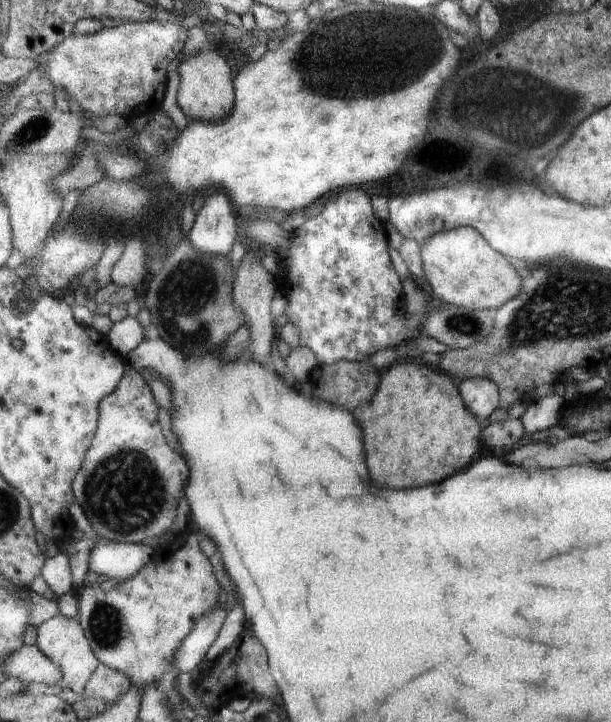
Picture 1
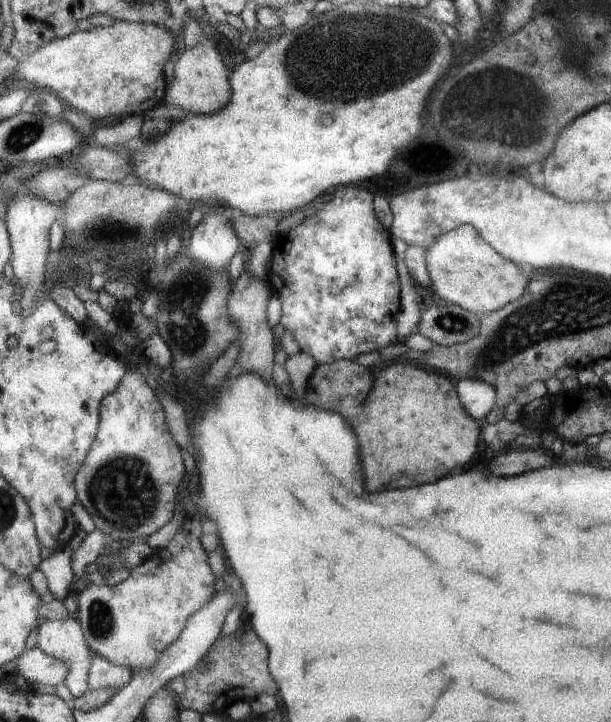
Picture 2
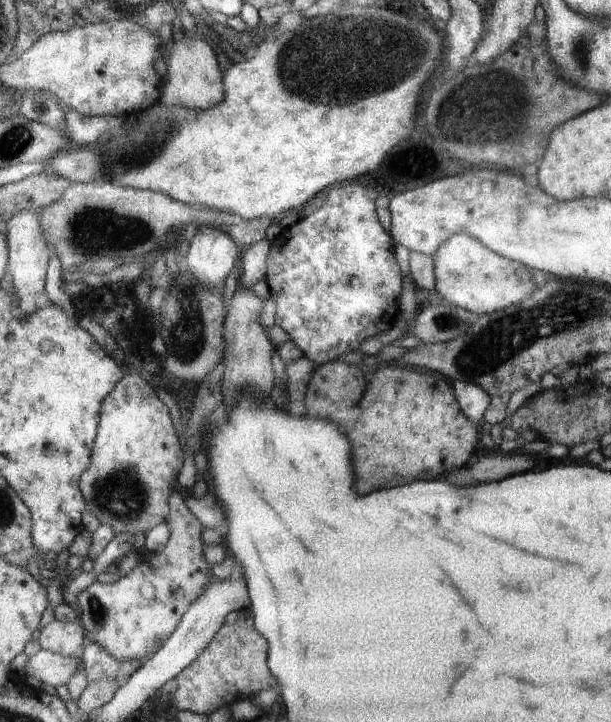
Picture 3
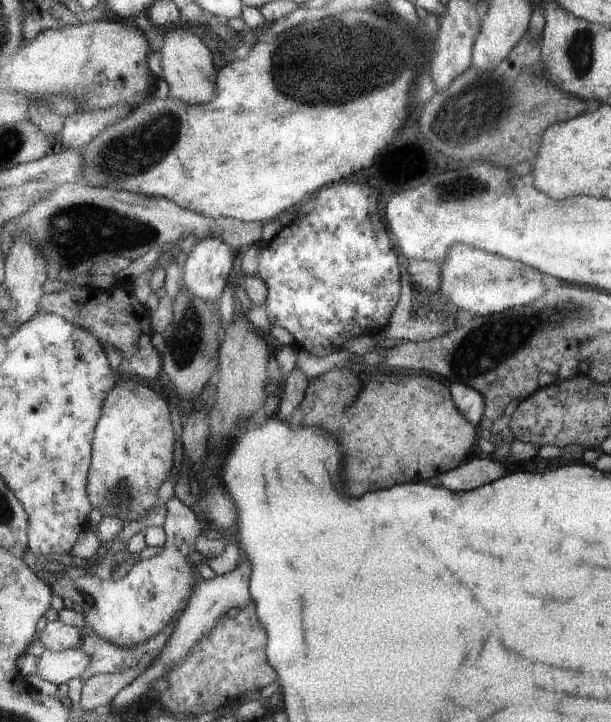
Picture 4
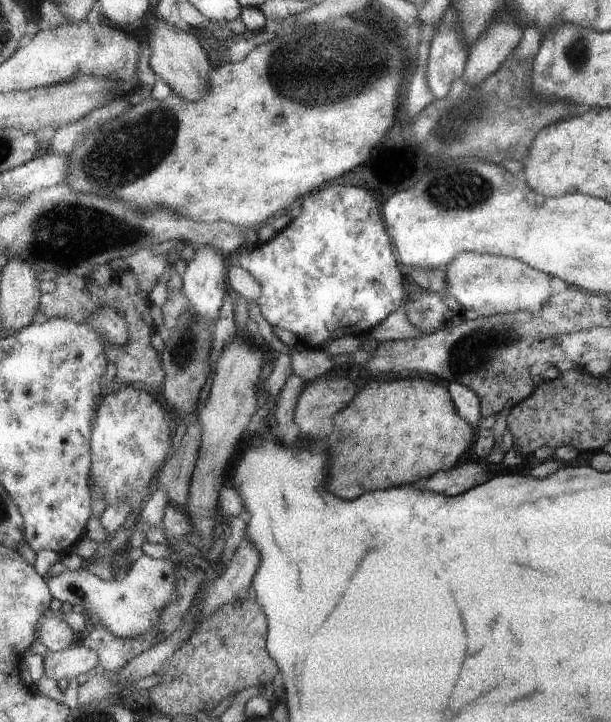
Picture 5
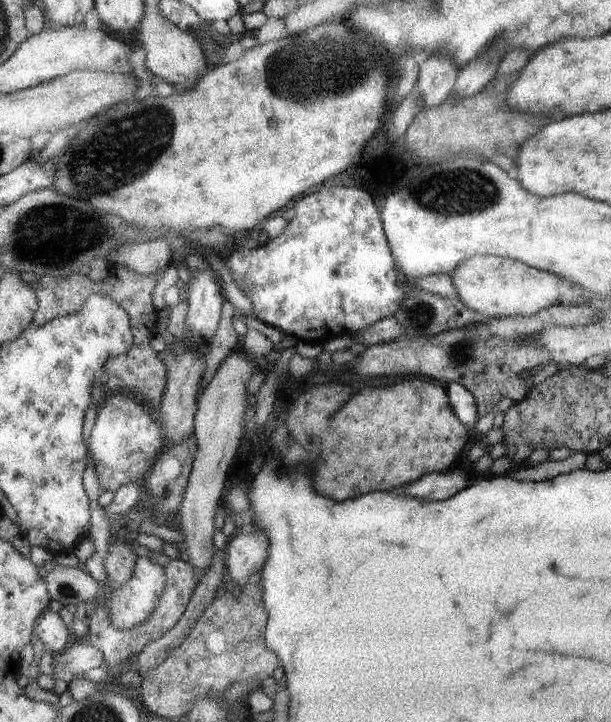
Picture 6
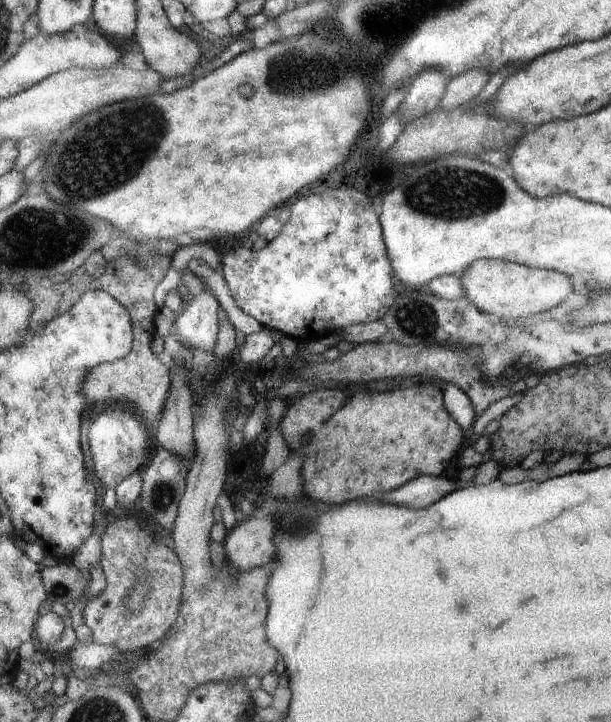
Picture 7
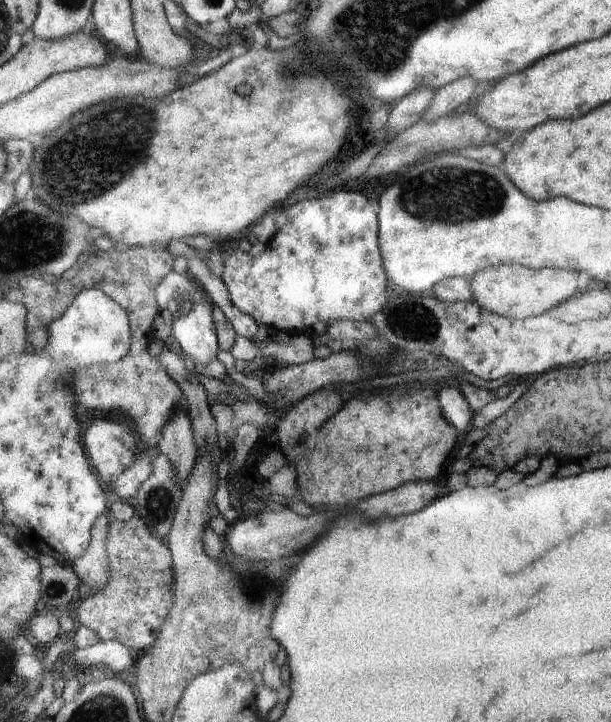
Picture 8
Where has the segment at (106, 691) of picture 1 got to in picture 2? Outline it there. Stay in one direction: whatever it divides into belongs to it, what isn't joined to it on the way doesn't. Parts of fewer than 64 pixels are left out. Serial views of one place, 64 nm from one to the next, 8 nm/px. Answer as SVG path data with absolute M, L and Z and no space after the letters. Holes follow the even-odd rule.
M93 650L92 667L88 678L88 685L91 691L103 689L115 691L113 696L122 688L125 688L133 680L133 672L130 667L120 667L109 662Z

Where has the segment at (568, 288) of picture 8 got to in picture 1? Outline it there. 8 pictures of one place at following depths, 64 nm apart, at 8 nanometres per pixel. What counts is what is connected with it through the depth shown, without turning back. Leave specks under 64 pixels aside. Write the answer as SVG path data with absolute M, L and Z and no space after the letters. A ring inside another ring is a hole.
M457 228L457 230L437 233L422 246L422 259L426 274L424 281L428 282L434 294L442 301L468 309L496 310L521 294L519 272L511 266L511 262L501 252L493 250L489 242L475 228Z

